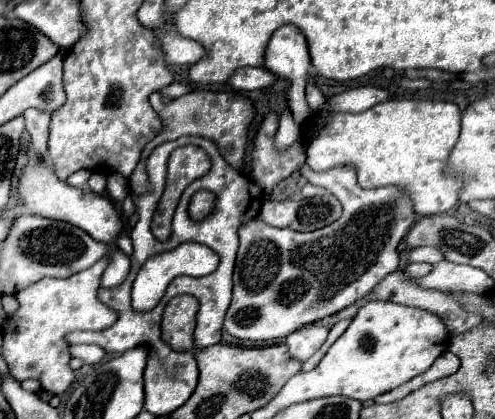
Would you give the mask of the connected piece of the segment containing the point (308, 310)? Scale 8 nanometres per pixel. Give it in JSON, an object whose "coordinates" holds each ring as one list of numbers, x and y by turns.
{"coordinates":[[304,162,298,166,298,172,310,184,324,186,328,192,332,192,344,206,344,212,330,226,306,234,292,228,274,228,262,224,260,218,250,220,240,228,240,248,234,268,234,294,224,318,224,330,234,338,264,342,288,336,304,324,312,324,354,304,400,264,396,248,416,220,414,210,410,208,410,202,406,200,406,196,402,196,402,192,398,192,396,188,360,188,352,166,336,166,326,172,314,172]]}

